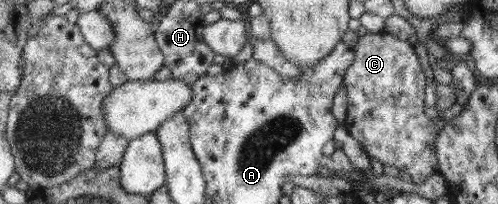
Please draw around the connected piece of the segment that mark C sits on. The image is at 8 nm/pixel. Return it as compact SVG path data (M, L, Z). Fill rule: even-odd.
M384 31L368 32L359 37L358 46L354 48L354 62L348 66L343 77L342 83L347 93L347 112L343 125L353 140L358 140L365 148L369 158L374 156L383 166L394 166L407 172L416 184L439 172L435 142L444 120L441 115L430 119L424 112L424 89L427 83L413 45Z

